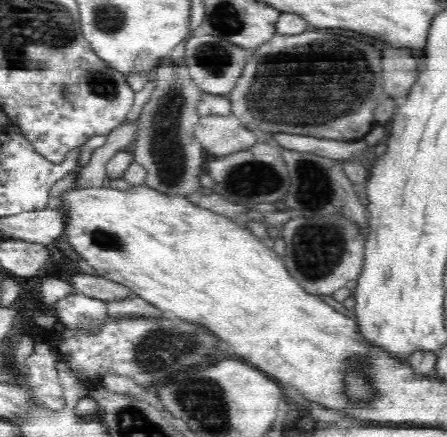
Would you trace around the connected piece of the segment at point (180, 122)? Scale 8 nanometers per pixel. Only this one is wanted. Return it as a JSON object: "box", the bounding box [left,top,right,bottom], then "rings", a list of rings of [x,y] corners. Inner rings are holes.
{"box":[131,61,207,196],"rings":[[[170,61],[157,63],[153,73],[153,81],[155,87],[139,116],[137,136],[132,144],[131,154],[134,155],[135,162],[147,170],[146,186],[156,190],[157,193],[169,196],[190,196],[192,192],[198,192],[202,188],[198,178],[202,172],[202,164],[205,164],[207,159],[202,158],[202,154],[205,154],[204,149],[200,147],[200,143],[195,138],[195,128],[200,120],[200,116],[197,114],[197,104],[203,91],[192,80],[186,62],[179,65],[172,65]]]}

